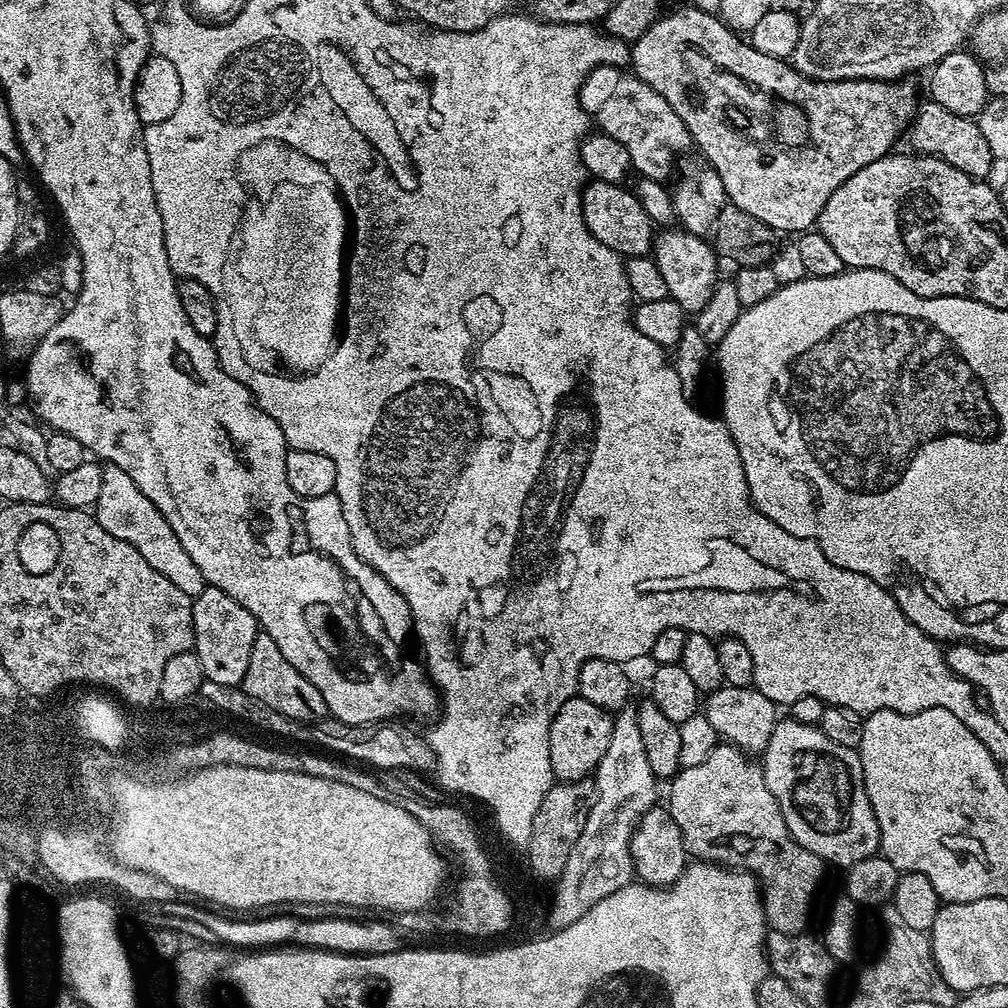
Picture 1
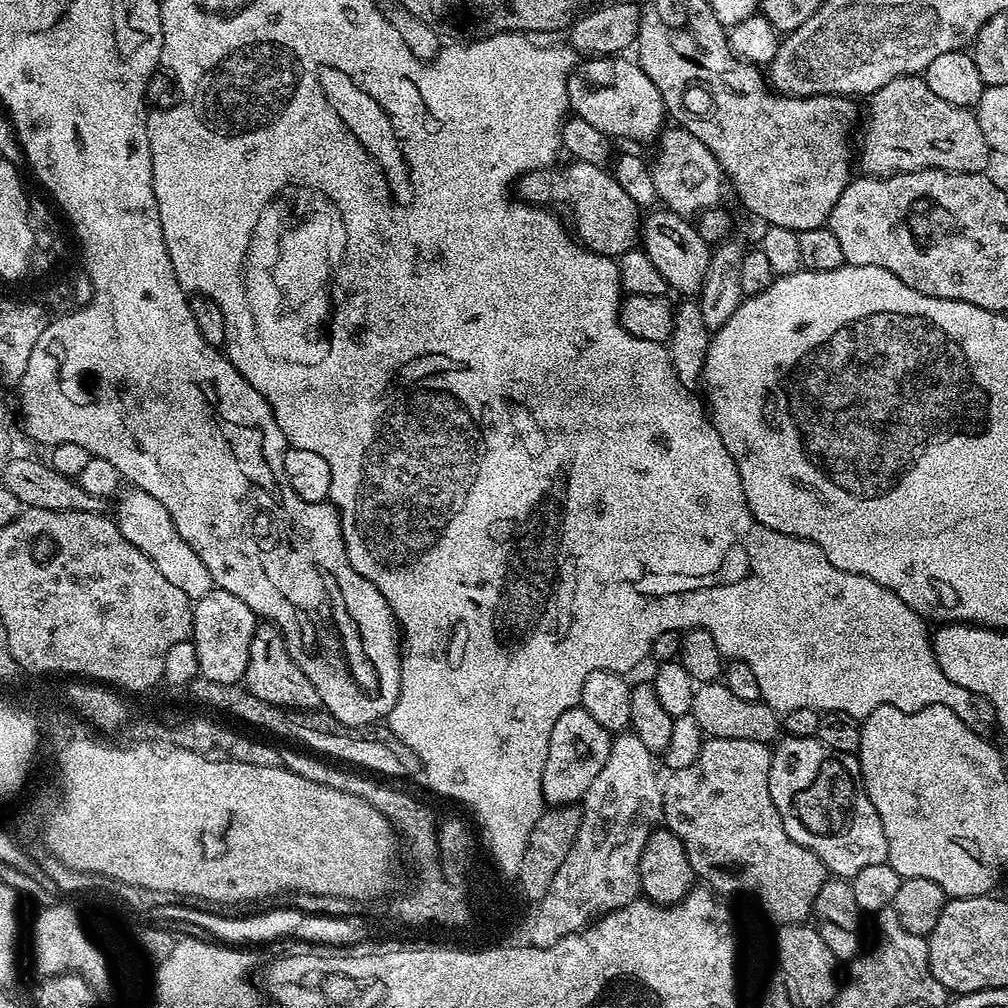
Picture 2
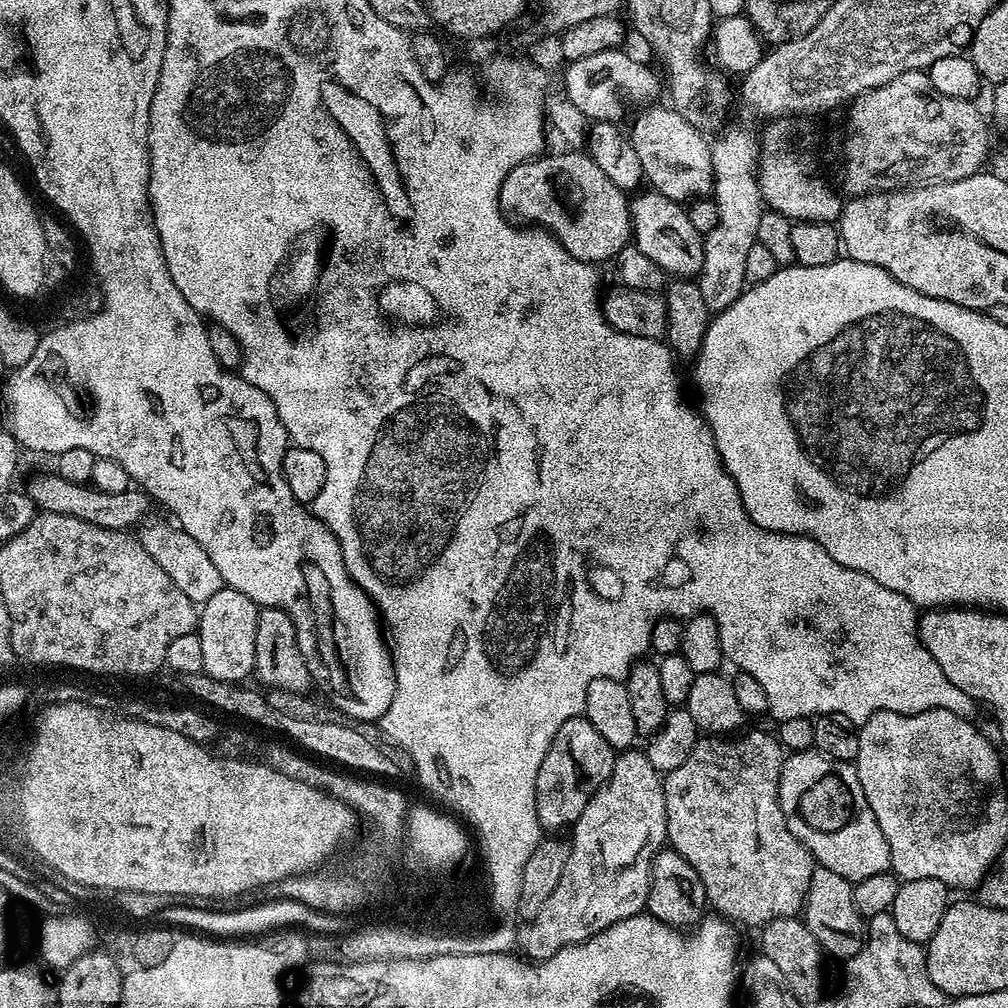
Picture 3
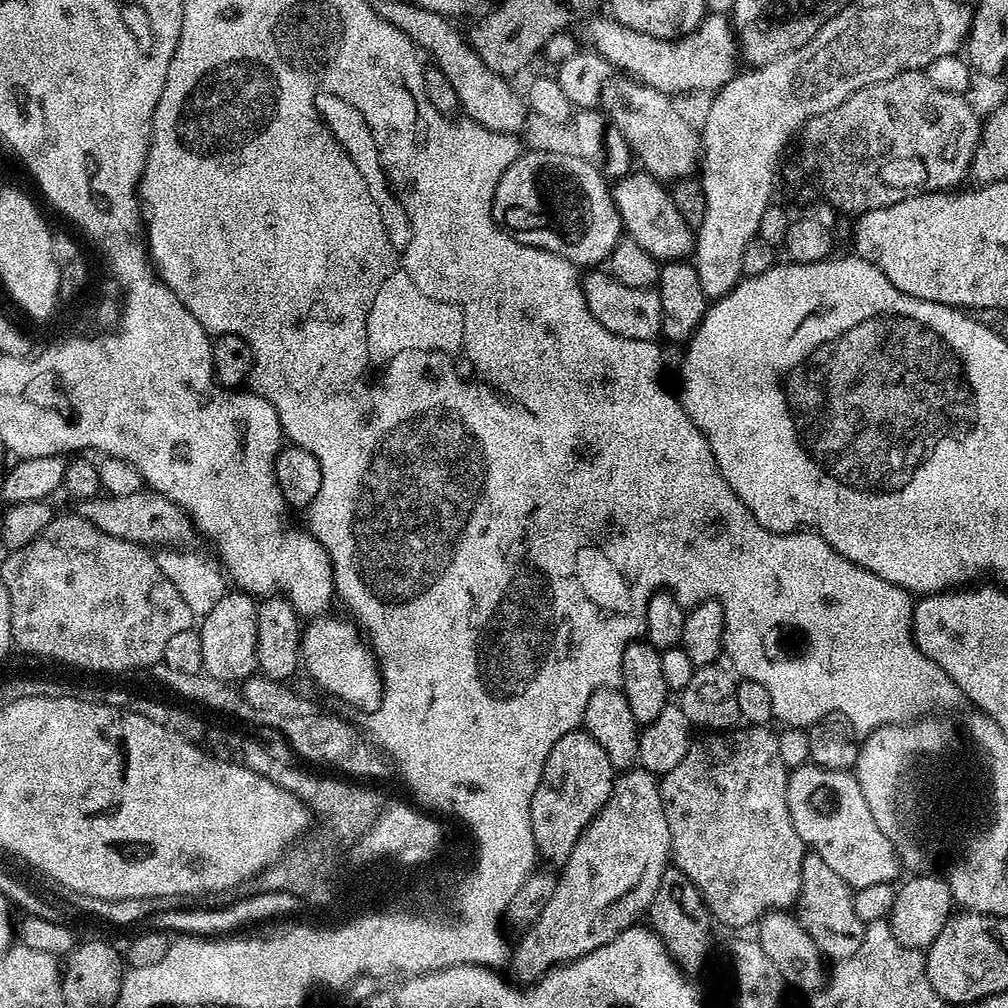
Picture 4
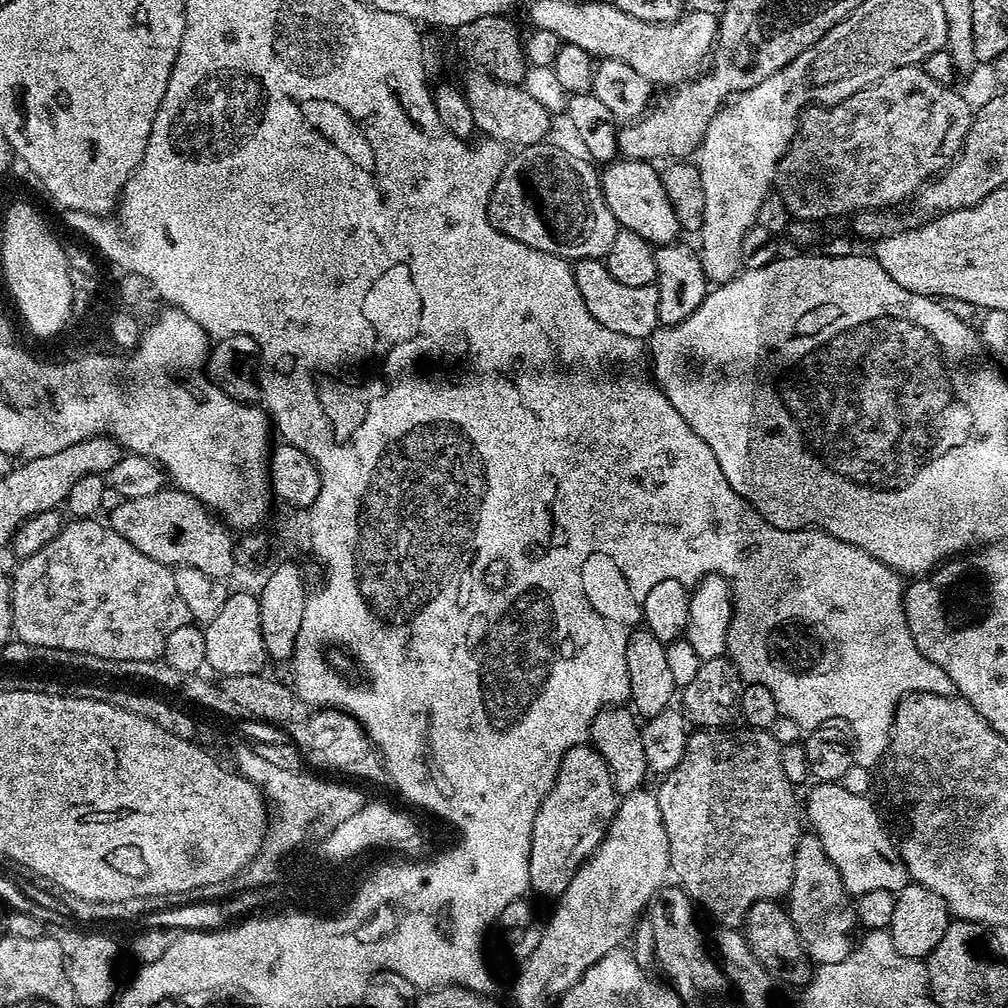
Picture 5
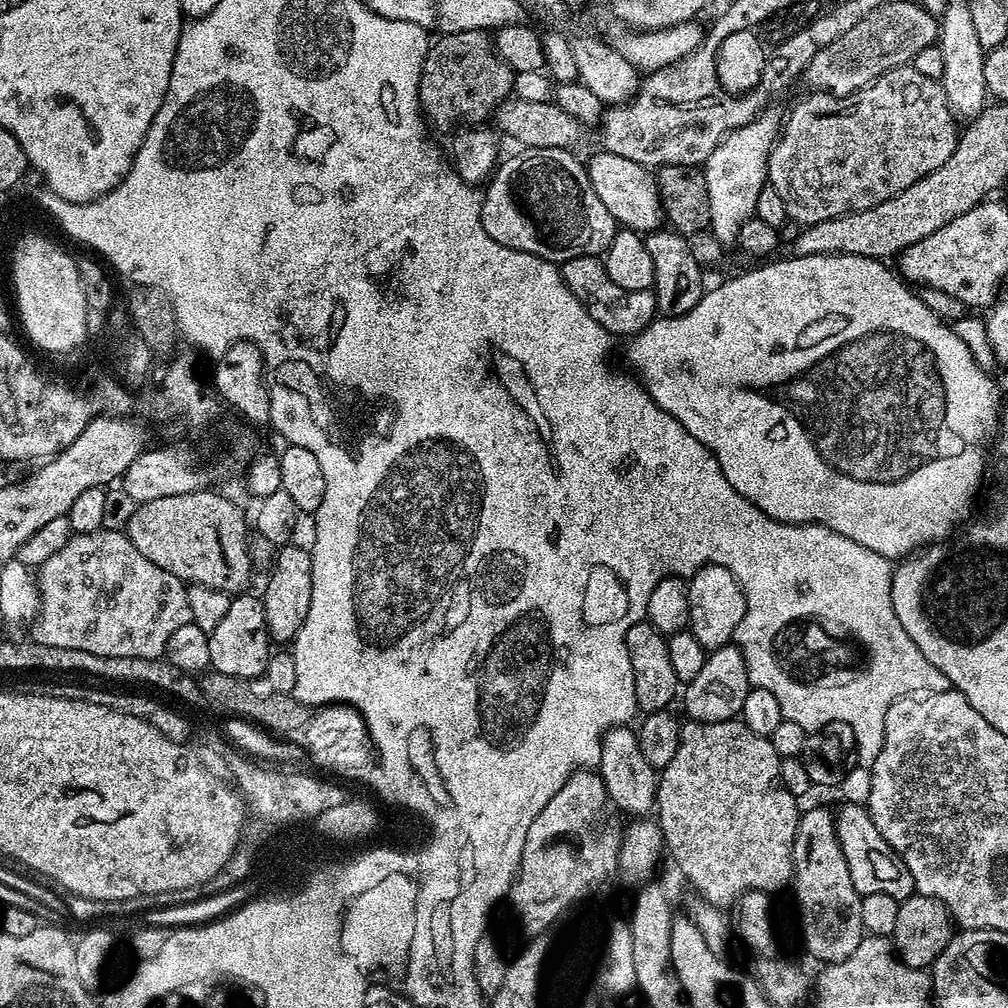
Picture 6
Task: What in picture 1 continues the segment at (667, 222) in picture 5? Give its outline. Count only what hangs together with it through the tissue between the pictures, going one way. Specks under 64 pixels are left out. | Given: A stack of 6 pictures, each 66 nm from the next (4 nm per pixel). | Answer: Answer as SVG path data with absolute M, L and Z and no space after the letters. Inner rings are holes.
M679 226L655 233L651 255L656 261L662 279L666 281L669 297L682 306L685 314L695 314L710 302L712 291L718 283L716 260L718 253L705 237L695 236Z

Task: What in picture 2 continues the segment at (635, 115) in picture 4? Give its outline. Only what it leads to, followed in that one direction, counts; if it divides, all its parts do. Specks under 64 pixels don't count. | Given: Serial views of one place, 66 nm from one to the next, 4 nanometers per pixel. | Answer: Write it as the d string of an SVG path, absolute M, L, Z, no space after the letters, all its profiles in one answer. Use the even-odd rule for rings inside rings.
M668 126L661 131L656 146L656 157L650 160L650 171L654 178L656 199L667 211L692 218L721 203L720 187L726 184L724 172L714 154L706 150L694 134L679 126Z

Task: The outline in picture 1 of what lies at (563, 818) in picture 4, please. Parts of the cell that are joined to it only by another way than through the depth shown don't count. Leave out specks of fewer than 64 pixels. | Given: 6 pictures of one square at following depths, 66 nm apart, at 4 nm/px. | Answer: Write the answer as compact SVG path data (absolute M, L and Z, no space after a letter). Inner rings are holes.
M579 694L571 696L554 714L554 722L550 726L550 766L553 777L560 782L571 782L591 777L599 766L599 760L606 754L609 745L613 717L604 708L594 706L594 702L586 702Z

